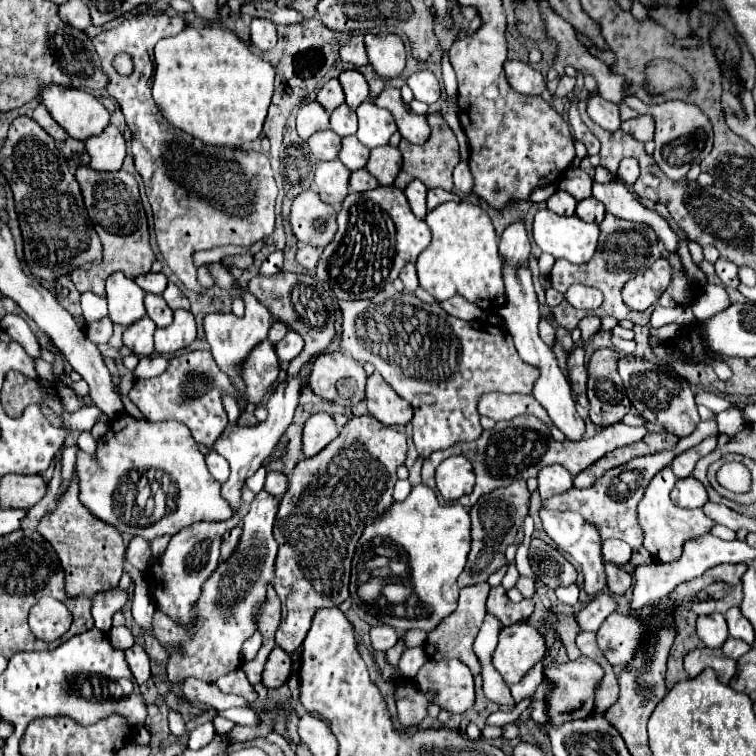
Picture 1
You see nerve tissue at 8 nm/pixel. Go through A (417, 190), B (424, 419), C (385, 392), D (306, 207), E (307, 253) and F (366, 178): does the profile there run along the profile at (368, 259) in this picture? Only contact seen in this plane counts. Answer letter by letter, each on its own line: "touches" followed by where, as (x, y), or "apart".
A: touches (410, 207)
B: touches (359, 299)
C: apart
D: touches (335, 230)
E: touches (318, 261)
F: touches (364, 190)

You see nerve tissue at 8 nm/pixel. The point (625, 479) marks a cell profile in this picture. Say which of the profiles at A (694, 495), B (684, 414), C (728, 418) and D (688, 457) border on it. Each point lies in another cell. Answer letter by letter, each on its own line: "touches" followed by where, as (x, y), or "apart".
A: apart
B: touches (691, 432)
C: touches (717, 425)
D: touches (692, 446)

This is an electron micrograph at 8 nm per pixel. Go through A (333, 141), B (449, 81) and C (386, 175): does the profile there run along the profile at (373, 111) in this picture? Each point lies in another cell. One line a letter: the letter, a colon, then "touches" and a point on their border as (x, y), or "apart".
A: apart
B: apart
C: touches (379, 146)

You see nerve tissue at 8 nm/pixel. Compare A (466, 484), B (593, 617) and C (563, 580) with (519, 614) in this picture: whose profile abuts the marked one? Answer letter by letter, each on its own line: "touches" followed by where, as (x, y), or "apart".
A: apart
B: apart
C: apart

